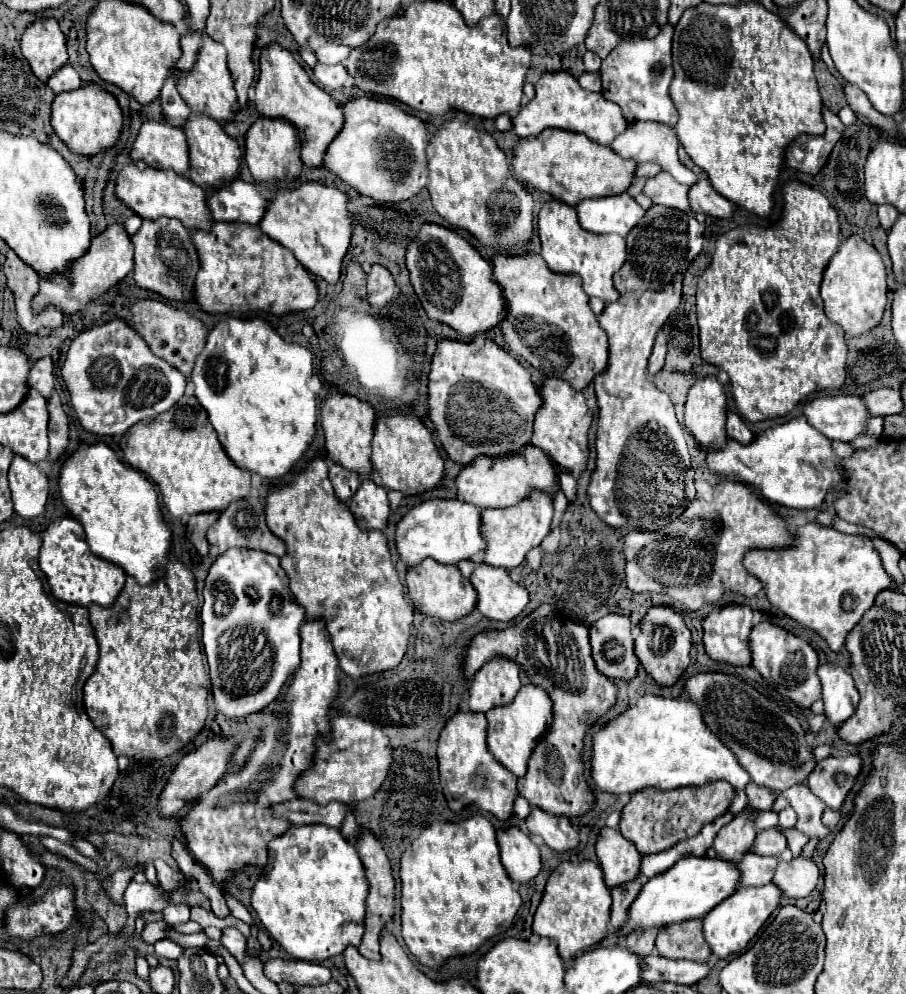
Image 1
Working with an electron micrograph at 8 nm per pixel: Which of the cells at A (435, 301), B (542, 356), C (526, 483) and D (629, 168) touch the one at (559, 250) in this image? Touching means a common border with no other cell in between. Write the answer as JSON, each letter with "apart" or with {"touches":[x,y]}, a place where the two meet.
{"A":"apart","B":{"touches":[565,274]},"C":"apart","D":{"touches":[564,202]}}

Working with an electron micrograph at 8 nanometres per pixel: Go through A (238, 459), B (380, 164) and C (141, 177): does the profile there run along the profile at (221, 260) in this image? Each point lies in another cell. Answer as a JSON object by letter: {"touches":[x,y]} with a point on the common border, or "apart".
{"A":{"touches":[237,316]},"B":"apart","C":{"touches":[203,230]}}

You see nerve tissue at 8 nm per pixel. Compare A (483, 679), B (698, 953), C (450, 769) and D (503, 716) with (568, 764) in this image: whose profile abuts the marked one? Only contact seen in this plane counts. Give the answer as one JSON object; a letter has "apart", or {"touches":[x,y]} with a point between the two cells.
{"A":{"touches":[498,657]},"B":"apart","C":{"touches":[517,787]},"D":{"touches":[548,728]}}

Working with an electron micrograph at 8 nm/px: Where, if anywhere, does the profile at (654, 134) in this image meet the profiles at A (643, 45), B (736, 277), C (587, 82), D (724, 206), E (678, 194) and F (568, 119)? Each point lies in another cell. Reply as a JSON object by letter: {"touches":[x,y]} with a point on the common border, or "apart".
{"A":{"touches":[653,121]},"B":"apart","C":"apart","D":{"touches":[696,182]},"E":{"touches":[675,179]},"F":{"touches":[619,134]}}

